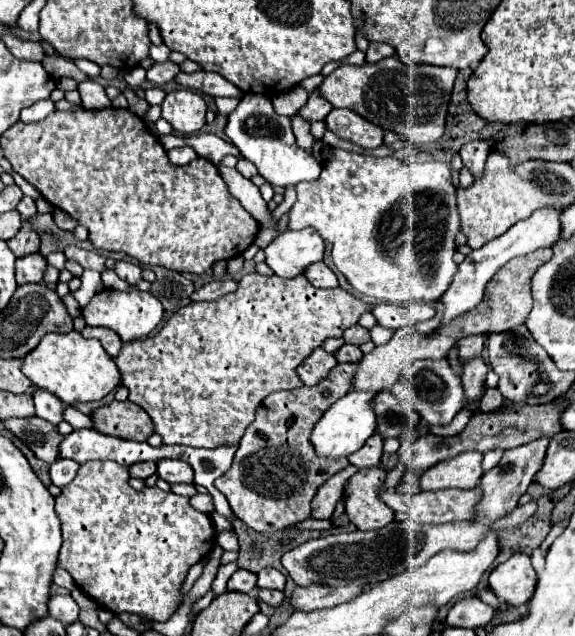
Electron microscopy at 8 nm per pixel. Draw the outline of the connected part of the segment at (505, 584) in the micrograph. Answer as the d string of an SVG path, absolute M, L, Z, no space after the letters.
M514 553L490 573L490 589L508 605L524 605L536 589L536 571L526 553Z

